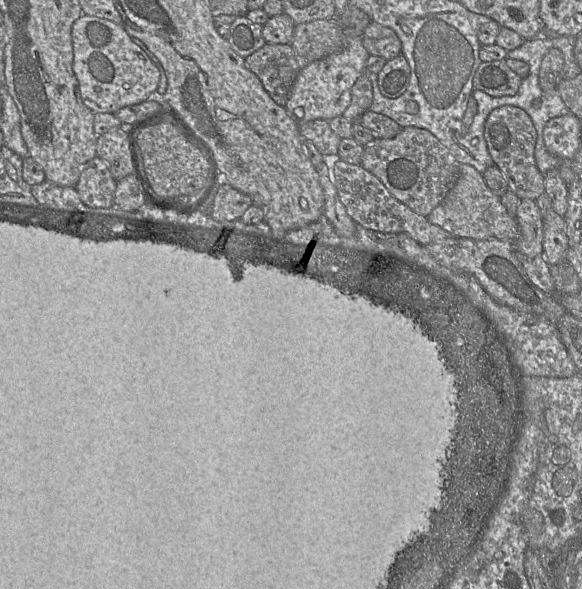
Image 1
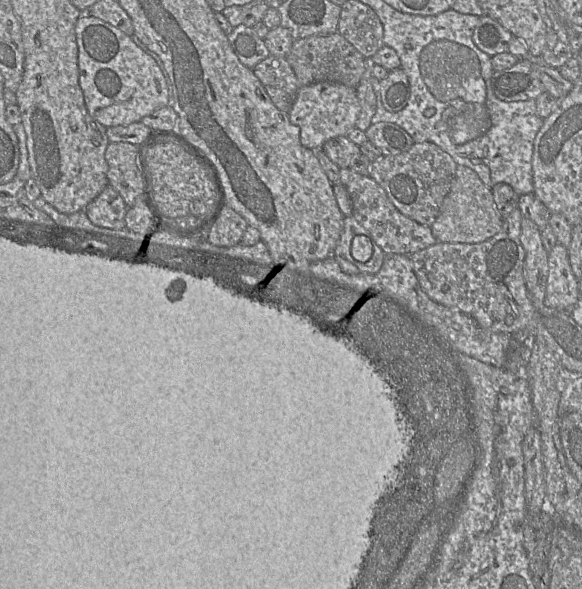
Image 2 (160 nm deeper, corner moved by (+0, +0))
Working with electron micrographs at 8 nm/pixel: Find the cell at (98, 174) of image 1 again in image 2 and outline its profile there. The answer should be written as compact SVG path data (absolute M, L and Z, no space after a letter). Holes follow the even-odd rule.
M107 185L85 208L89 220L97 226L109 229L125 228L125 214L128 206L123 197Z

